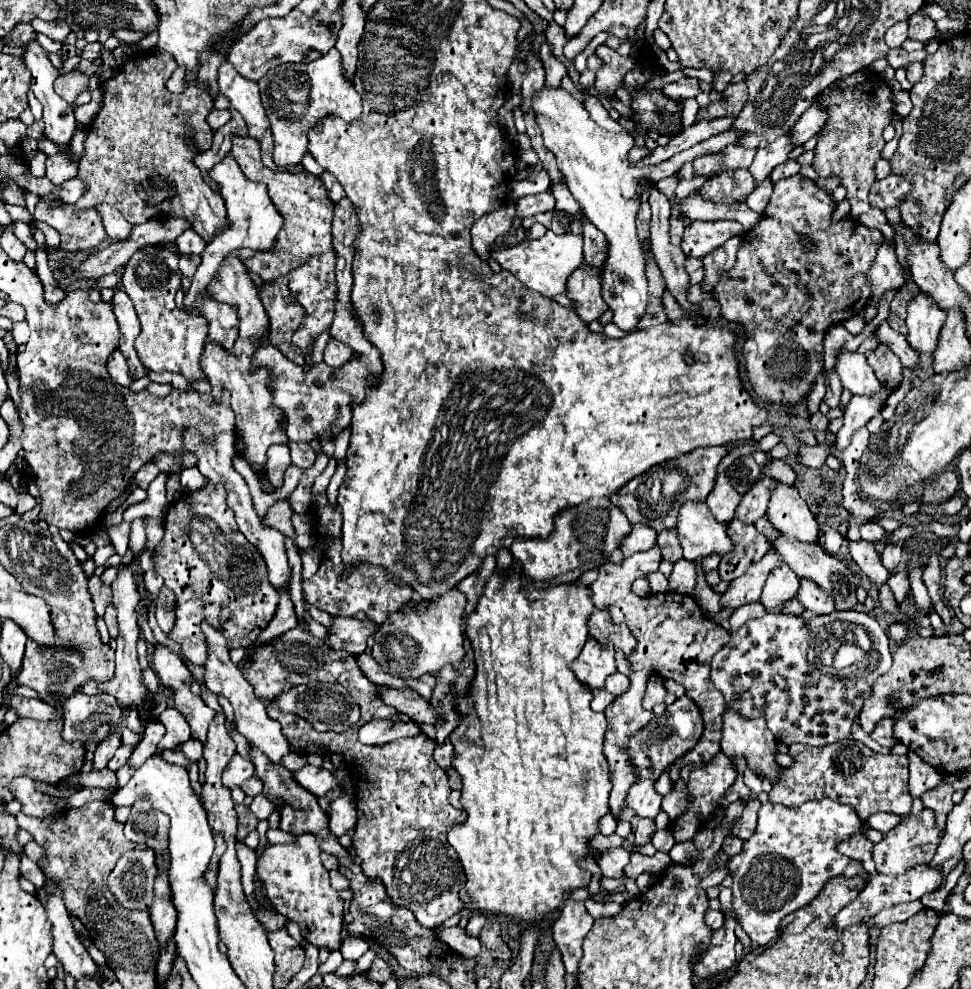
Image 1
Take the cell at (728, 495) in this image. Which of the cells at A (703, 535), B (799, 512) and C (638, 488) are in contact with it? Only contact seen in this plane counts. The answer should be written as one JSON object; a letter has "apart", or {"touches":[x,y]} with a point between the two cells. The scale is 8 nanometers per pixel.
{"A":{"touches":[713,515]},"B":"apart","C":{"touches":[711,489]}}

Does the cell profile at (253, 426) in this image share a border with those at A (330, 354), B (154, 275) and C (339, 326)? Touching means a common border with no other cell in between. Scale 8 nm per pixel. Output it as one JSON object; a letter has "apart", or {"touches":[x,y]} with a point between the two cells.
{"A":"apart","B":{"touches":[199,361]},"C":{"touches":[269,380]}}

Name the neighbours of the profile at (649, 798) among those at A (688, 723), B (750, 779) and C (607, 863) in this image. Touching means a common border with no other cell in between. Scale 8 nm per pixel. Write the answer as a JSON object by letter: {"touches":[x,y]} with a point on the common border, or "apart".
{"A":{"touches":[646,779]},"B":"apart","C":"apart"}

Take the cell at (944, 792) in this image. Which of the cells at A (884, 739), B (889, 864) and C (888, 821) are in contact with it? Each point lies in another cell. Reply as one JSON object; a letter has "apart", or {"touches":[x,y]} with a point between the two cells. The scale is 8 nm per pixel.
{"A":"apart","B":{"touches":[934,818]},"C":"apart"}

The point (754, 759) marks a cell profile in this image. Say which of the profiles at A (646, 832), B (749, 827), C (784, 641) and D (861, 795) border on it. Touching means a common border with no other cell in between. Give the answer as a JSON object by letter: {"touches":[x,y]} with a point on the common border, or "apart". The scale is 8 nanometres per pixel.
{"A":"apart","B":"apart","C":{"touches":[755,717]},"D":{"touches":[778,776]}}

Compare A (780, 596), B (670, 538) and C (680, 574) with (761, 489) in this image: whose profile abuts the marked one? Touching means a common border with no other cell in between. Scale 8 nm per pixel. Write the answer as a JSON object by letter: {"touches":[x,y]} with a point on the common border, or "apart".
{"A":"apart","B":"apart","C":"apart"}

